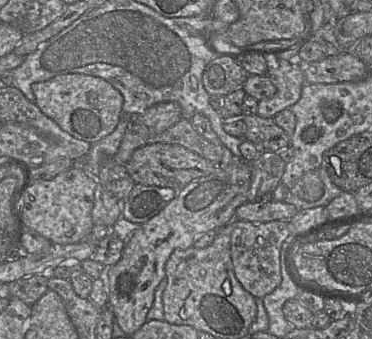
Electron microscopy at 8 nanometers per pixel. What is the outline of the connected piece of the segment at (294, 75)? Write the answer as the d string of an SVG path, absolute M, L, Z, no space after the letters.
M267 57L267 65L267 75L277 90L273 97L258 100L256 114L263 118L273 118L277 113L290 108L299 100L305 78L297 61Z

